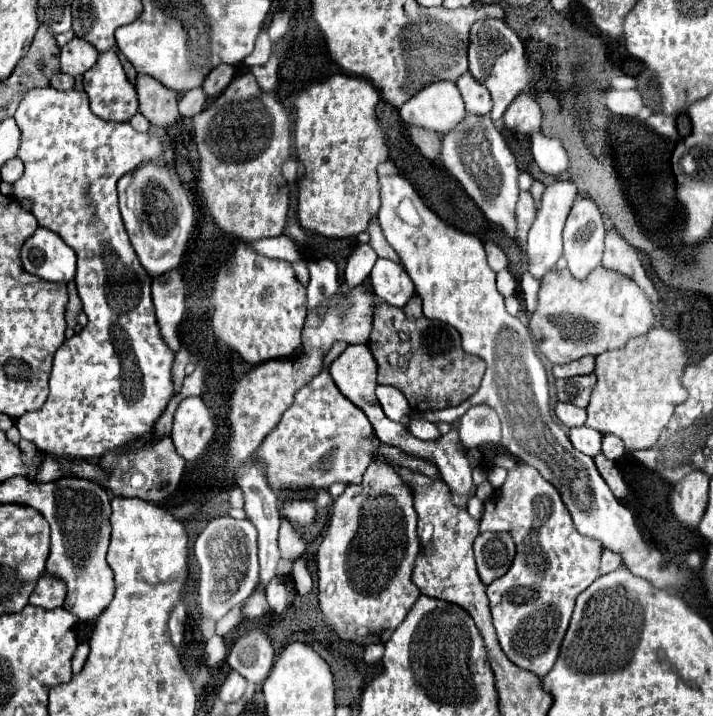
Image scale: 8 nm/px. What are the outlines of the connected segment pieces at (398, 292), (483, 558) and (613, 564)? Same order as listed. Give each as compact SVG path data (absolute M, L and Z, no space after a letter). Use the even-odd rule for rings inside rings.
M390 259L376 261L370 273L370 281L376 297L394 307L404 307L414 295L414 283L406 269Z
M480 533L474 541L474 555L480 579L490 585L510 569L516 545L510 533Z
M604 551L604 553L602 553L602 561L600 561L600 575L606 575L606 573L618 569L620 565L622 565L622 559L620 559L616 553Z

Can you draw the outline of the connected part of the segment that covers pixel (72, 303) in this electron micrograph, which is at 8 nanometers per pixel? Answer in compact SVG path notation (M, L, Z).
M74 281L68 283L68 297L70 297L70 301L68 301L68 307L66 307L66 323L68 323L68 327L74 329L76 327L76 315L82 311L82 303L80 303L78 293L76 293Z

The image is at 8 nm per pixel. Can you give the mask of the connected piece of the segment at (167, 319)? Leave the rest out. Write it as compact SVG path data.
M176 269L164 273L162 277L152 279L152 299L162 339L168 345L168 349L176 353L180 349L178 325L182 321L184 301L186 301L186 289Z

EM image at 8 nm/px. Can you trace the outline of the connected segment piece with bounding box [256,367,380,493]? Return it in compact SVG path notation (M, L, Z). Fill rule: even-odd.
M324 367L308 385L296 391L294 405L286 409L278 427L262 441L256 455L268 467L268 481L274 493L284 489L328 489L332 483L360 483L380 441L370 421L352 405L332 381Z

